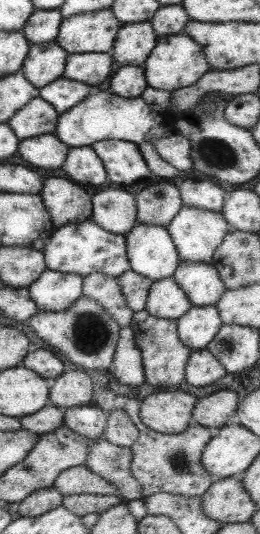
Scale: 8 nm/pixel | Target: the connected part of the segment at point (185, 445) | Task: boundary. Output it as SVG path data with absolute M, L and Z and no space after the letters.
M100 388L93 392L92 406L109 413L112 410L123 410L128 418L134 423L139 432L136 442L129 447L131 459L129 469L131 475L141 486L141 498L156 493L168 493L183 496L198 496L213 483L214 478L202 468L200 457L203 448L210 440L210 431L203 426L191 423L186 430L180 434L160 434L150 430L142 424L139 419L140 401L130 400L124 396L116 396L109 390Z

